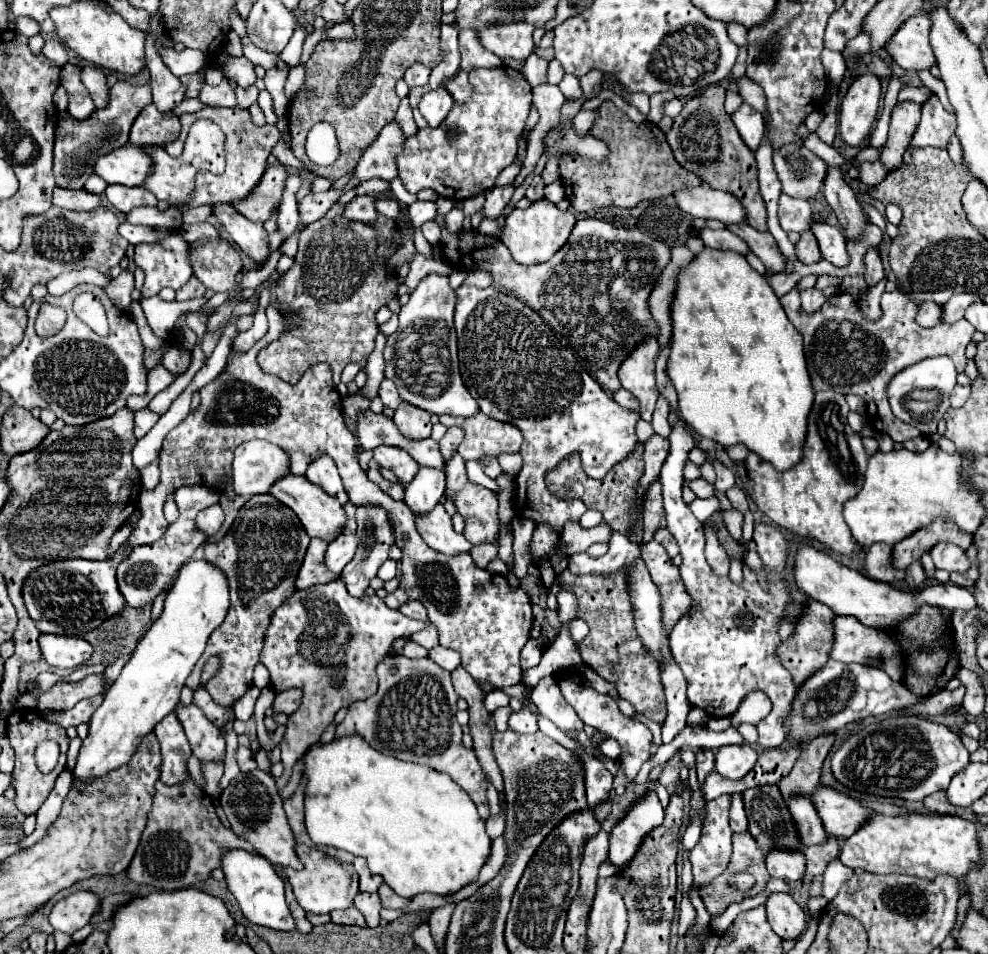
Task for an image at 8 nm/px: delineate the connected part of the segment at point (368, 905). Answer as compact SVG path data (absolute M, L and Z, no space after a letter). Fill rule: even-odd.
M361 892L355 898L355 908L359 908L367 920L367 926L377 926L379 924L379 910L381 910L381 900L377 898L377 894L365 894Z

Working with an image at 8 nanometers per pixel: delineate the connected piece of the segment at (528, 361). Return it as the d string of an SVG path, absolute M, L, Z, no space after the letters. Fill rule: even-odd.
M459 286L455 290L457 306L455 306L455 328L459 340L459 362L463 384L477 400L483 414L499 420L515 424L523 432L523 468L517 474L517 514L523 518L531 518L533 522L549 522L557 532L563 530L567 520L579 520L587 506L579 499L561 500L549 492L545 484L545 474L555 470L557 464L571 454L581 456L585 473L593 478L603 478L615 464L625 460L639 444L635 434L635 424L639 420L639 412L617 406L601 386L591 378L591 374L571 356L563 354L563 346L555 344L555 334L551 328L539 318L535 310L523 306L521 300L507 296L495 288L475 288L475 286Z

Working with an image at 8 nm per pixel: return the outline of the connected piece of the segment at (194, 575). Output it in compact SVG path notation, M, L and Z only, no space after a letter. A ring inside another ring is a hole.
M195 560L181 566L181 574L165 600L161 618L137 644L131 660L107 690L103 706L89 722L89 736L77 758L75 778L97 778L129 762L143 736L149 734L179 702L187 676L201 658L209 634L225 620L229 610L229 588L217 566Z

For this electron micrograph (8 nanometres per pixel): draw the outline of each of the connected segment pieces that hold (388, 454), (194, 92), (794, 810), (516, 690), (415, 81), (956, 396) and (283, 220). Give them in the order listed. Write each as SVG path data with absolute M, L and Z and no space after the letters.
M377 446L373 450L375 460L379 462L379 466L389 468L395 472L395 476L401 480L401 484L409 484L417 472L419 472L419 464L401 448L397 446Z
M205 68L199 70L199 72L195 72L193 76L183 76L183 78L181 78L181 82L185 82L187 88L189 88L189 94L187 94L189 98L199 96L199 92L201 92L201 88L203 88L203 76L205 76Z
M793 794L793 796L789 796L787 804L789 804L789 810L795 818L801 842L805 842L805 846L825 842L827 832L823 828L823 822L821 822L817 810L815 810L815 804L811 802L811 796Z
M521 682L515 686L505 687L502 689L509 697L516 698L518 700L530 699L530 692L525 690Z
M413 64L413 66L407 68L407 72L405 72L405 82L407 82L407 86L413 88L413 86L423 86L423 84L427 84L429 72L431 72L431 70L429 70L427 66L423 66L423 64Z
M955 386L951 396L949 396L949 402L953 408L961 408L967 400L969 400L969 394L971 394L971 386Z
M297 174L289 176L287 188L285 188L285 200L281 200L279 216L277 216L277 230L283 234L283 240L287 240L293 230L297 228Z

